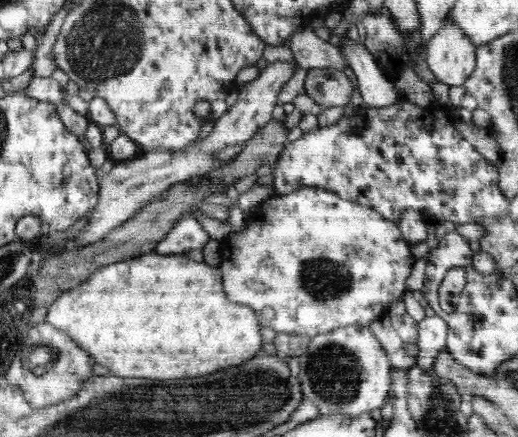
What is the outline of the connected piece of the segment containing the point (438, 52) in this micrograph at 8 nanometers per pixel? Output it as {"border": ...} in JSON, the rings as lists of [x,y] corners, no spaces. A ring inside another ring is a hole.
{"border":[[[444,19],[437,34],[429,40],[426,50],[426,63],[429,70],[435,75],[436,80],[441,84],[449,87],[463,86],[476,66],[476,48],[469,41],[469,37],[464,34],[462,28],[456,26],[454,22]]]}

